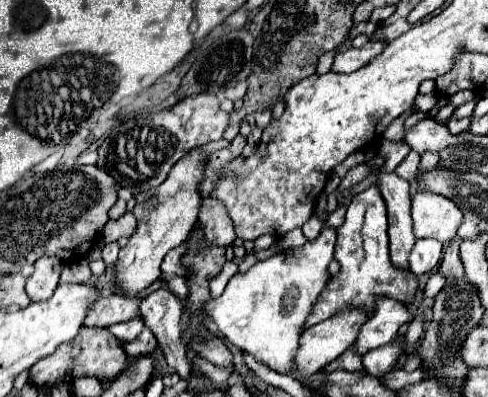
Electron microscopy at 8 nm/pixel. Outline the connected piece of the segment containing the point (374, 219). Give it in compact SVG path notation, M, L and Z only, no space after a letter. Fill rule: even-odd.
M375 185L353 197L351 205L347 207L345 223L337 229L335 259L339 261L341 269L337 275L329 279L323 293L315 301L309 317L303 323L305 329L325 319L331 319L333 315L337 315L347 307L359 307L367 315L373 315L377 297L389 297L401 303L411 303L419 291L417 277L409 273L409 269L399 269L391 263L389 237L387 237L387 209Z

